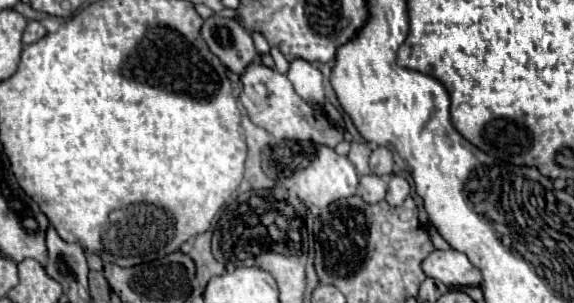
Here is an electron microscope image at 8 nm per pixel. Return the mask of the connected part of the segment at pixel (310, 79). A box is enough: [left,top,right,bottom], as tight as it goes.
[287,59,325,109]

